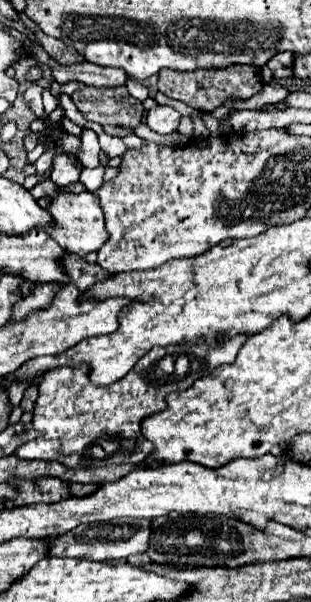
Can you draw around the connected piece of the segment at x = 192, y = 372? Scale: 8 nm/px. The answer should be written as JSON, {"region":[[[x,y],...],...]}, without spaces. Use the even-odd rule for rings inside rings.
{"region":[[[234,336],[234,340],[226,340],[226,344],[218,344],[218,348],[210,348],[210,344],[172,344],[172,346],[154,346],[144,358],[138,360],[138,364],[118,382],[110,386],[96,386],[88,378],[88,366],[70,368],[54,368],[44,374],[44,380],[40,384],[40,396],[36,400],[34,418],[32,424],[40,432],[40,436],[32,442],[26,442],[18,448],[16,456],[26,460],[58,460],[66,464],[68,468],[92,468],[92,466],[110,466],[110,464],[140,464],[148,456],[152,456],[152,450],[146,452],[144,448],[144,436],[140,432],[140,422],[156,412],[162,412],[166,408],[166,396],[176,390],[186,390],[192,386],[192,382],[200,376],[210,374],[214,368],[222,364],[232,364],[236,360],[238,350],[248,340],[248,336]]]}

